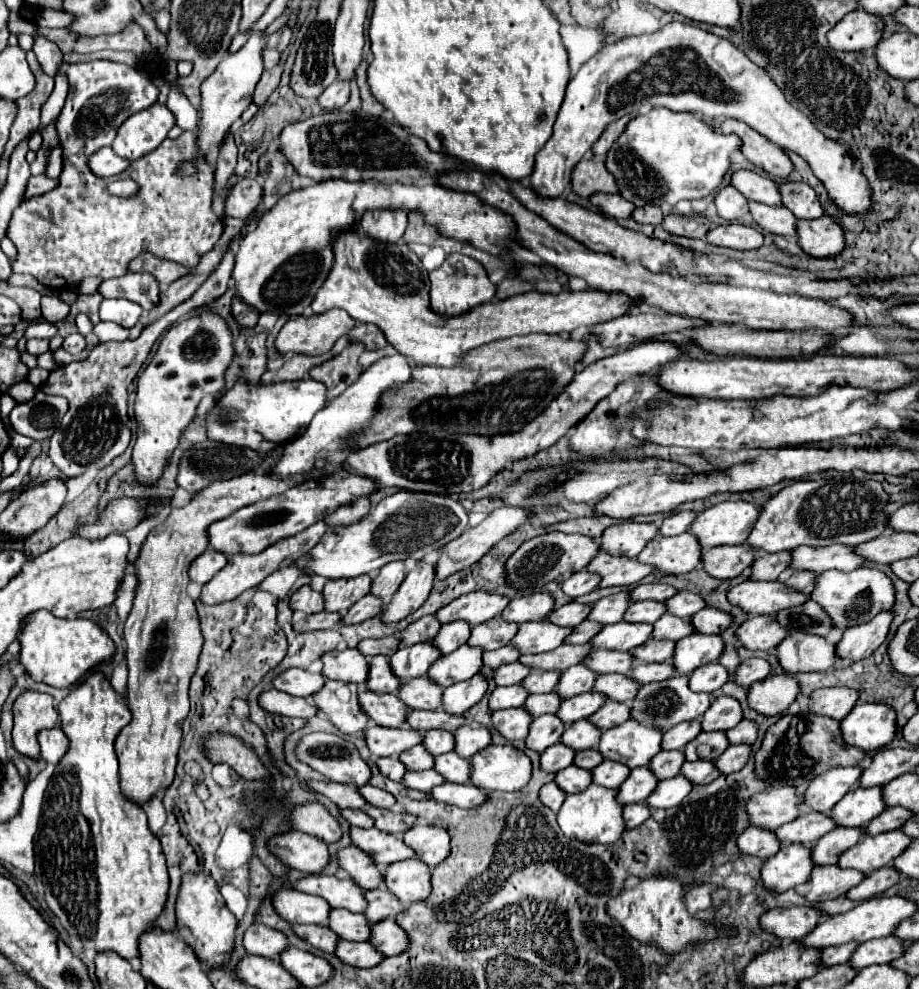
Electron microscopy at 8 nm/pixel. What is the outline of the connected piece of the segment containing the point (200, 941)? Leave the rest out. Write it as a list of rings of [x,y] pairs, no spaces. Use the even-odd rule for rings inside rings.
[[[183,873],[181,887],[177,893],[177,933],[181,939],[195,949],[197,957],[207,961],[207,967],[223,965],[229,961],[229,953],[233,951],[233,939],[235,939],[235,927],[237,919],[227,909],[225,899],[219,893],[219,885],[203,873]]]

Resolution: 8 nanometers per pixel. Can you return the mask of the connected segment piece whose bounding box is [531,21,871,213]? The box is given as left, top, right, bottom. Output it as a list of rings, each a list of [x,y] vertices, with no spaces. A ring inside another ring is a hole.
[[[671,21],[651,35],[607,43],[581,65],[567,85],[553,135],[535,157],[531,187],[541,197],[561,197],[571,181],[573,167],[593,147],[603,129],[623,115],[635,115],[645,103],[669,107],[671,111],[699,111],[705,119],[739,119],[779,147],[807,159],[839,209],[845,213],[867,213],[871,207],[861,165],[847,155],[841,143],[817,131],[799,109],[787,103],[773,79],[733,43],[681,21]]]

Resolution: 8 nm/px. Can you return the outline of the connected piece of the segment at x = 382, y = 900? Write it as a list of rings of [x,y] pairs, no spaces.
[[[379,885],[377,889],[365,891],[365,899],[367,899],[367,909],[365,909],[365,917],[369,923],[381,921],[385,917],[395,917],[397,913],[403,911],[403,905],[397,901],[397,897],[393,897],[385,885]]]

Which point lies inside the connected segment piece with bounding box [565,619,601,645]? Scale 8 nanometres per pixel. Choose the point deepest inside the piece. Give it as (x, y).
(582, 633)

